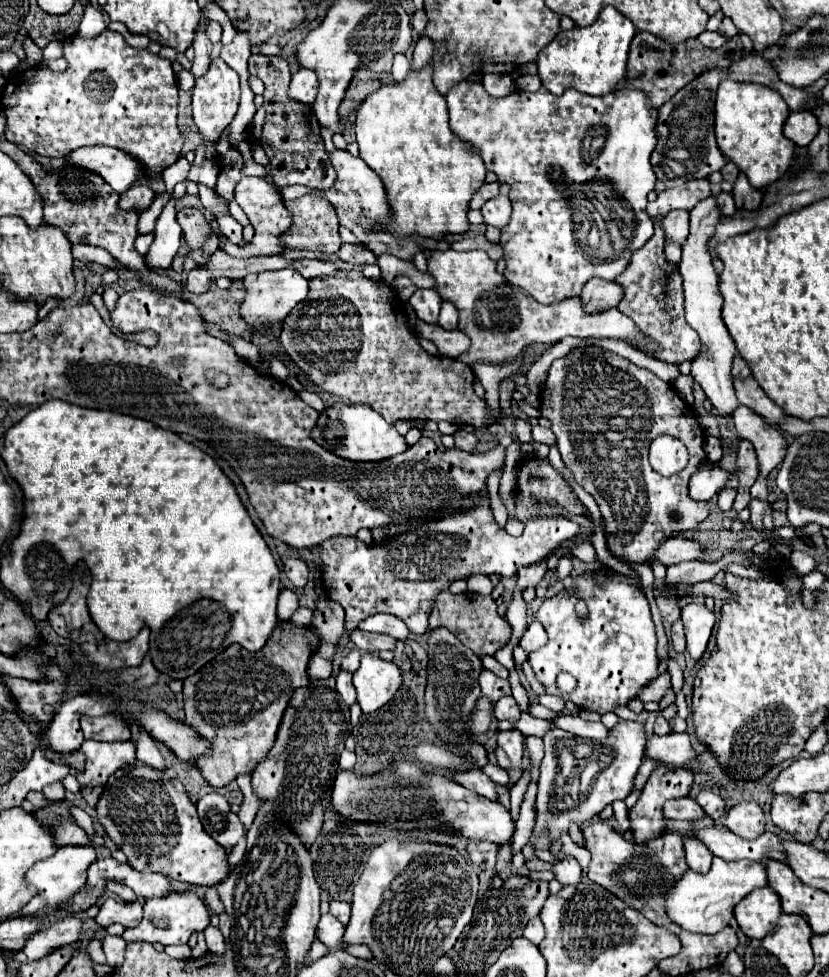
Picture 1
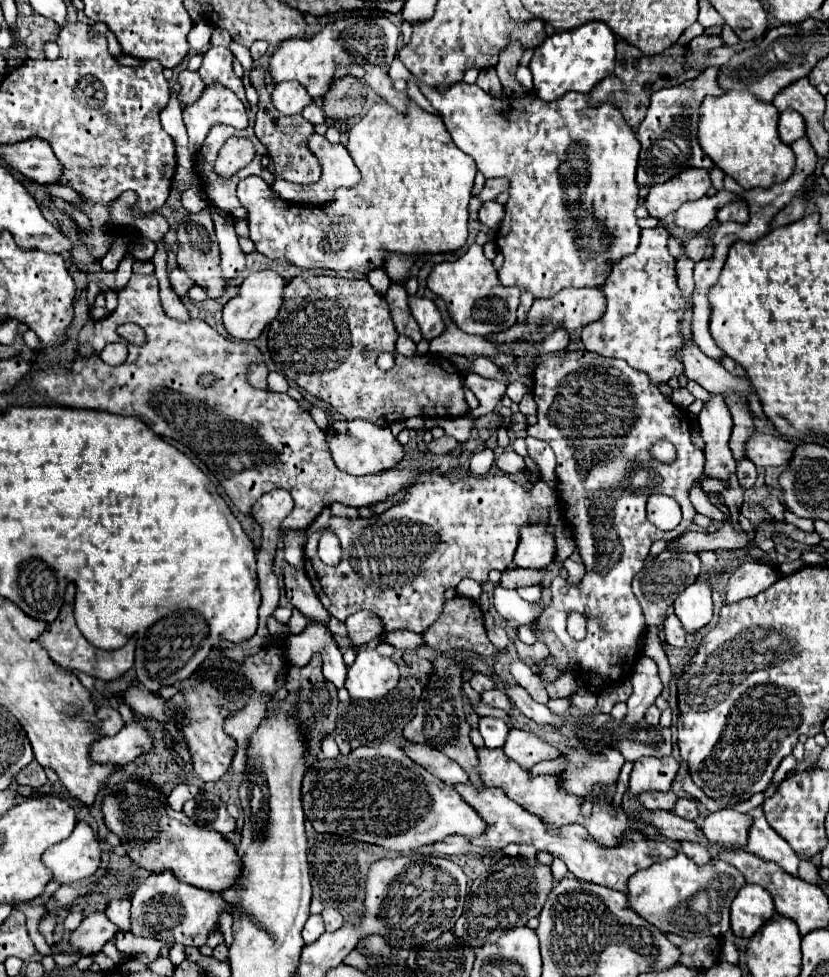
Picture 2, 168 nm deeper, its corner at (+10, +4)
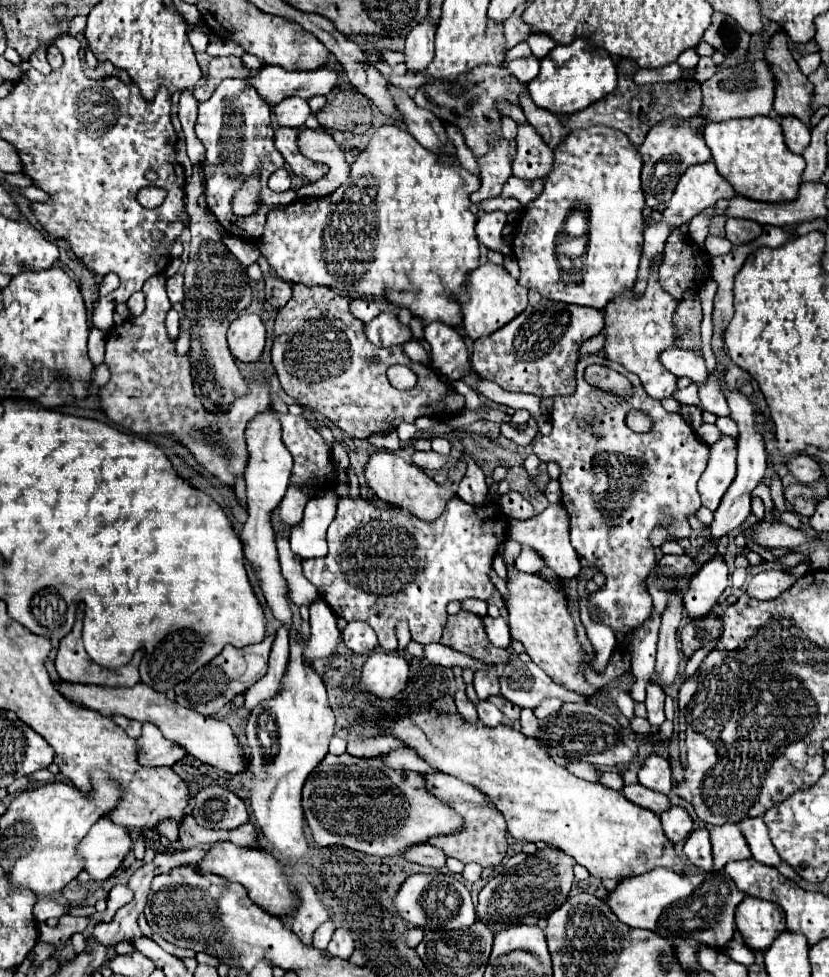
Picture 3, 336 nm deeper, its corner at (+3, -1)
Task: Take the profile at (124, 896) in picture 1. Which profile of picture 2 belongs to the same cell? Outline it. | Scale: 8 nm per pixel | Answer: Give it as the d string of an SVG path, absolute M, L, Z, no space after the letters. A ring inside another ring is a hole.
M112 898L104 912L118 926L120 932L128 932L128 920L130 920L130 900L128 898Z

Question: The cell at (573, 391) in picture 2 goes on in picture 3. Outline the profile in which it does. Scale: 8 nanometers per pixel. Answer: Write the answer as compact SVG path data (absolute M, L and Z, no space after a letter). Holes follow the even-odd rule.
M595 353L579 361L577 365L577 393L571 397L555 397L555 405L551 411L551 423L553 431L549 437L539 437L533 443L533 453L543 461L543 463L557 463L561 469L559 483L563 487L563 497L561 503L569 511L571 517L571 545L577 551L579 557L587 559L591 565L595 565L601 573L607 575L607 583L591 595L589 607L599 607L601 609L601 619L595 619L599 623L611 625L613 631L621 631L625 627L635 629L643 625L643 621L651 615L653 601L651 595L641 587L645 577L653 571L655 567L655 549L649 541L649 533L655 527L667 527L669 533L673 533L677 539L689 537L689 523L687 517L695 515L697 509L701 507L701 499L697 493L697 481L701 473L707 467L709 461L709 447L703 445L695 431L677 415L677 413L667 413L661 405L661 401L649 397L643 391L643 385L635 373L629 373L621 365L609 361L607 357ZM589 365L605 365L615 369L617 373L623 373L635 389L635 395L631 399L621 399L611 393L603 393L601 389L591 387L583 379L583 371ZM631 409L645 411L655 425L651 427L649 433L633 433L625 425L625 417Z

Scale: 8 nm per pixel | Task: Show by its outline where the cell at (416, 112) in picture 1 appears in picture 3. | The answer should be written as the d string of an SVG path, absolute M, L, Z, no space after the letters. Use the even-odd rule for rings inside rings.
M383 125L373 133L373 137L369 141L369 147L365 151L361 151L357 161L351 165L351 173L349 173L349 179L345 181L345 185L335 189L331 195L325 195L325 197L301 197L295 203L291 203L287 209L269 211L267 223L265 223L265 233L263 233L263 243L259 239L259 249L261 249L261 255L267 259L267 263L271 265L271 269L283 281L303 283L303 285L309 285L309 287L325 285L325 287L349 293L351 297L385 297L389 303L409 309L413 317L419 317L423 321L423 325L441 321L441 323L445 323L449 327L459 327L461 321L463 321L461 303L467 301L467 297L461 295L465 291L461 287L467 285L467 275L479 267L479 241L475 237L475 221L477 219L469 211L469 205L471 205L469 195L473 191L477 191L479 185L481 185L479 177L475 177L469 171L465 171L457 163L455 157L435 155L435 153L423 149L423 145L419 145L415 141L415 137L411 137L411 133L399 129L397 125Z

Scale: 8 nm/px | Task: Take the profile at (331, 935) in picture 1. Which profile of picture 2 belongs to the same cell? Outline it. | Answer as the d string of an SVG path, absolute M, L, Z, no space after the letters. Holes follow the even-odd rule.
M314 914L308 918L304 930L302 930L302 938L306 944L312 944L314 940L318 940L320 936L324 934L324 922L322 922L322 916L320 914Z

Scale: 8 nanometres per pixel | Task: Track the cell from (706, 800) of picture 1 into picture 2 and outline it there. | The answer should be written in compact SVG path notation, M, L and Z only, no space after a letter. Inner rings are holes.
M678 798L678 804L676 804L676 808L672 812L686 818L686 820L700 818L700 810L698 810L698 806L696 806L696 802L692 798Z

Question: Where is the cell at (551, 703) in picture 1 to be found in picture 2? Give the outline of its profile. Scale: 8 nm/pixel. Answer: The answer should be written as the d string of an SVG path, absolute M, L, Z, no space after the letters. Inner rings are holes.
M520 659L514 661L509 667L513 678L518 682L522 688L526 688L526 692L532 696L532 699L540 704L546 704L550 697L546 688L540 682L540 676L534 672L526 664L522 664Z

